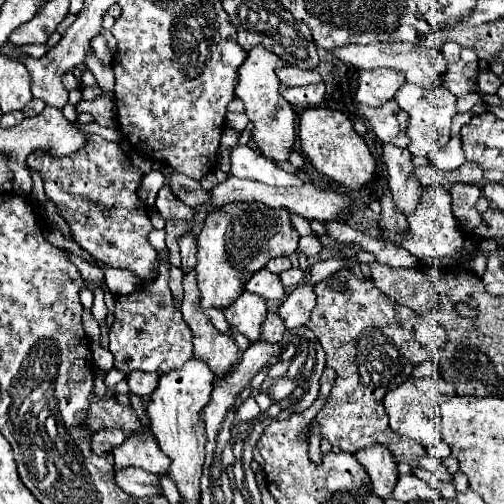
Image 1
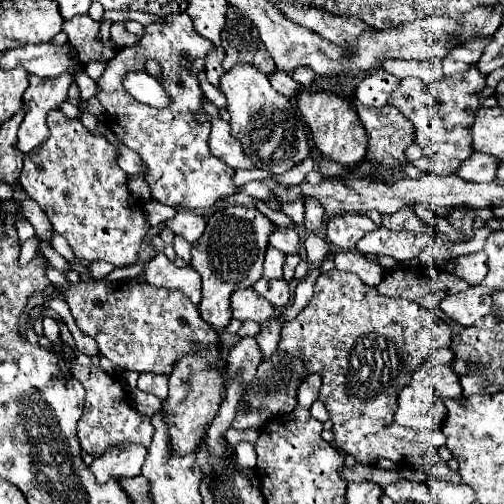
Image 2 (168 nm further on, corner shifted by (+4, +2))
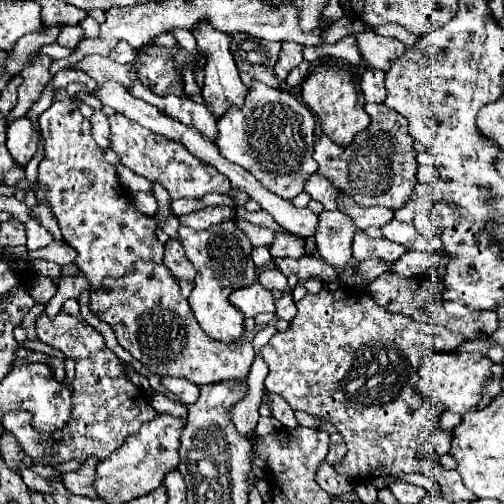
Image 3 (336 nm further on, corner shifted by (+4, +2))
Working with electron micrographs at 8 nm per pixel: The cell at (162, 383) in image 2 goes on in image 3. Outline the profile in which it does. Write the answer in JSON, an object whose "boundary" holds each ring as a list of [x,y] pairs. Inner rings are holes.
{"boundary":[[[163,377],[161,379],[163,385],[175,393],[177,397],[181,397],[187,405],[189,403],[195,403],[199,399],[199,385],[191,383],[191,381],[185,381],[185,379],[177,379],[177,377]]]}

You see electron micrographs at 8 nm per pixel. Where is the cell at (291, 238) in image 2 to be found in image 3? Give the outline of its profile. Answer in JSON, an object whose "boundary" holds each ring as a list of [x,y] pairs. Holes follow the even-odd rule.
{"boundary":[[[235,219],[235,225],[237,225],[237,229],[241,229],[249,237],[249,241],[253,241],[255,247],[259,247],[259,245],[267,247],[275,239],[275,233],[271,229],[261,227],[261,225],[253,225],[253,223],[245,221],[245,219]]]}

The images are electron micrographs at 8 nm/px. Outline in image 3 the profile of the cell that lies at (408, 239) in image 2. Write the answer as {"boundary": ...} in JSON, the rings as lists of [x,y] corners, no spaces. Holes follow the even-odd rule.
{"boundary":[[[357,231],[353,237],[353,257],[361,263],[367,259],[383,259],[387,263],[395,263],[397,257],[401,257],[407,249],[399,243],[393,243],[389,239],[371,239],[363,231]]]}

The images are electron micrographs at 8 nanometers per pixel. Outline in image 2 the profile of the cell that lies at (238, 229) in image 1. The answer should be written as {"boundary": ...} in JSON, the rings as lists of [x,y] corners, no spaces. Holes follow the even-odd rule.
{"boundary":[[[227,205],[215,211],[207,219],[207,227],[199,237],[197,245],[193,245],[191,267],[197,267],[197,273],[203,281],[203,297],[199,303],[201,317],[217,327],[227,327],[231,321],[229,297],[237,289],[251,287],[263,275],[263,257],[269,247],[269,233],[273,233],[277,225],[269,221],[259,209],[243,207],[243,205]]]}

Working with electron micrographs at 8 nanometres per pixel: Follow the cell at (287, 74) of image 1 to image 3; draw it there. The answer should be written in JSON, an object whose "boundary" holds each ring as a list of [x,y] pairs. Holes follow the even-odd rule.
{"boundary":[[[303,61],[301,65],[297,65],[289,75],[287,75],[287,85],[289,87],[295,87],[295,85],[301,85],[303,81],[305,81],[305,77],[309,75],[309,71],[311,71],[311,65],[307,63],[307,61]]]}

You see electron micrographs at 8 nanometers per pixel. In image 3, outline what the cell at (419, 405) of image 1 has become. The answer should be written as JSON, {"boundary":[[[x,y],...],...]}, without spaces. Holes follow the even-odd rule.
{"boundary":[[[453,351],[431,355],[423,359],[417,389],[429,397],[439,399],[445,405],[445,409],[463,415],[477,407],[485,381],[491,377],[491,365],[493,361],[479,351]]]}

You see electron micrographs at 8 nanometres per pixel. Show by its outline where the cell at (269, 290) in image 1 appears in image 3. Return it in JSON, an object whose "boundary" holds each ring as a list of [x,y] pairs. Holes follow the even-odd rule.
{"boundary":[[[273,291],[273,297],[275,297],[275,315],[277,319],[285,319],[285,321],[293,321],[295,315],[297,315],[297,309],[295,309],[295,301],[291,295],[287,293],[281,293],[281,291]]]}

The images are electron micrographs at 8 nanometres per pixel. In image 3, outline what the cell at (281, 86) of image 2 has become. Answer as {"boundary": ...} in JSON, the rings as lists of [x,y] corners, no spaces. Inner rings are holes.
{"boundary":[[[293,41],[283,43],[281,53],[279,53],[279,61],[275,65],[275,75],[279,81],[285,81],[287,73],[303,61],[301,53],[303,53],[303,47],[299,43],[293,43]]]}

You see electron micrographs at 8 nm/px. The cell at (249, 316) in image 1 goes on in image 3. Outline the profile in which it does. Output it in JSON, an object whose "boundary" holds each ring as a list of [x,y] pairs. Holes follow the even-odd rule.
{"boundary":[[[253,283],[249,287],[237,289],[231,293],[229,301],[245,315],[245,317],[257,317],[259,313],[275,313],[273,293],[261,287],[259,283]]]}

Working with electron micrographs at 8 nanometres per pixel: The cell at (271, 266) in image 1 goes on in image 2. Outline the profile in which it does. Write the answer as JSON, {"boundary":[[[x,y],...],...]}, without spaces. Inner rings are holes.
{"boundary":[[[273,247],[267,249],[265,253],[265,271],[263,277],[271,277],[271,279],[281,279],[283,277],[283,263],[285,263],[285,255]]]}

